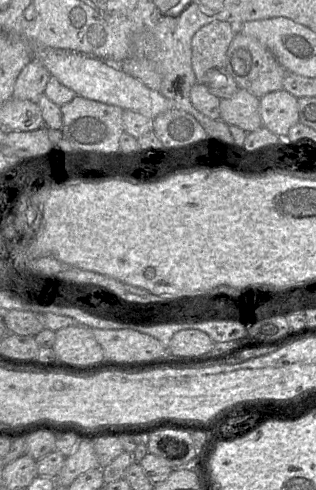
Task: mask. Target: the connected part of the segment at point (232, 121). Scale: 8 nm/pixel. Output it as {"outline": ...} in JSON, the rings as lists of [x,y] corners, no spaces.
{"outline":[[[238,89],[232,97],[220,99],[220,119],[246,133],[260,129],[259,98],[245,89]]]}

